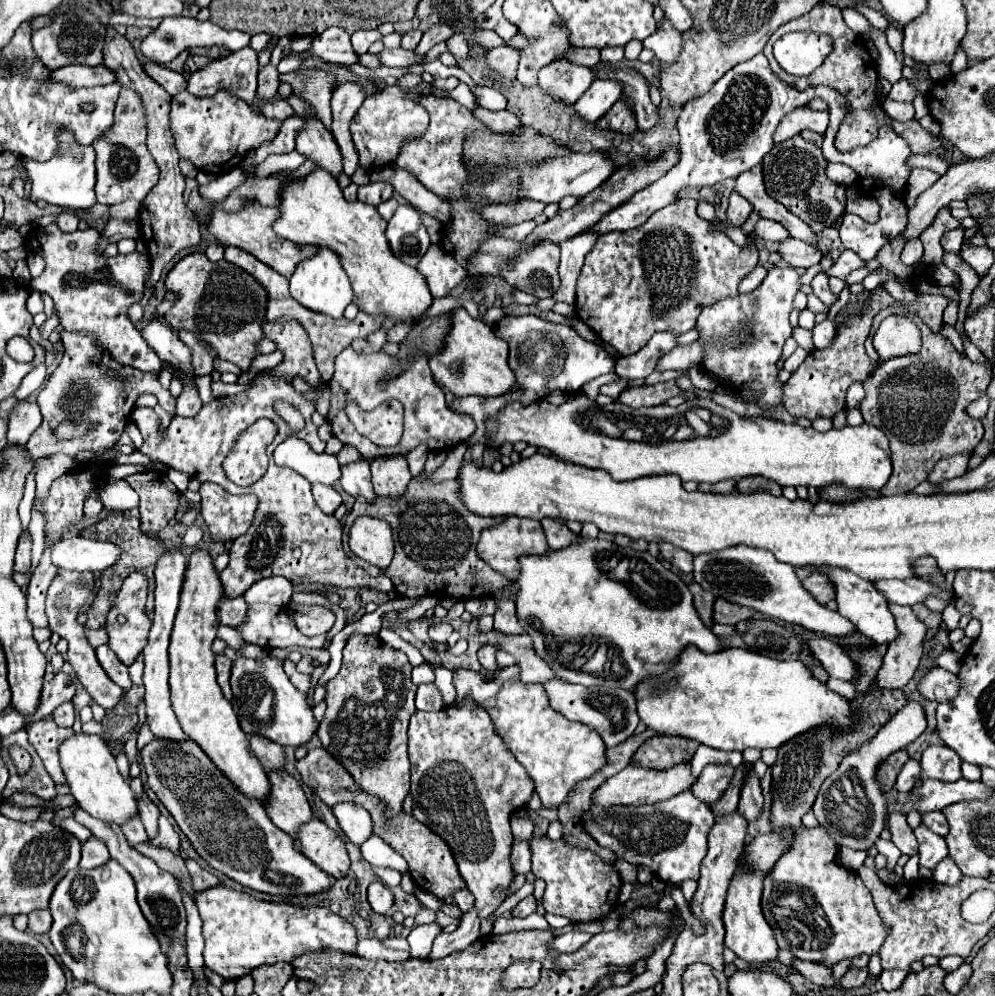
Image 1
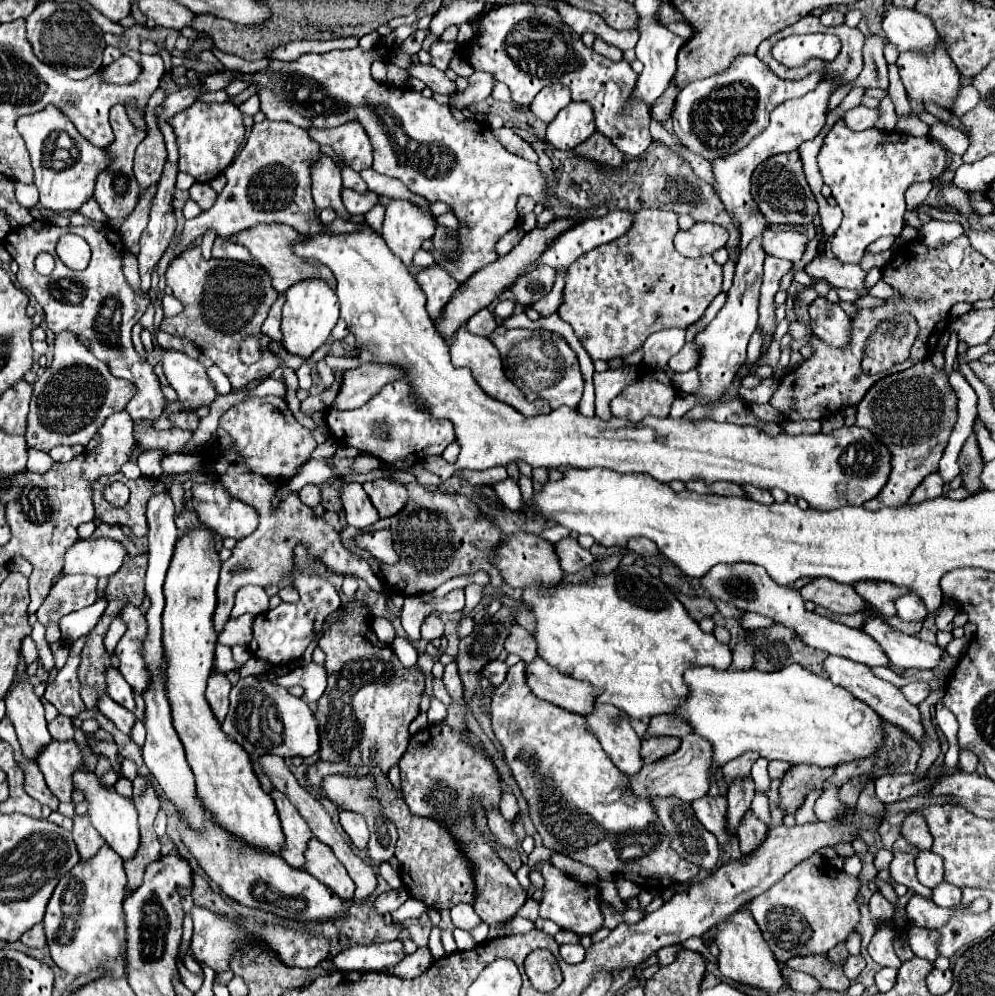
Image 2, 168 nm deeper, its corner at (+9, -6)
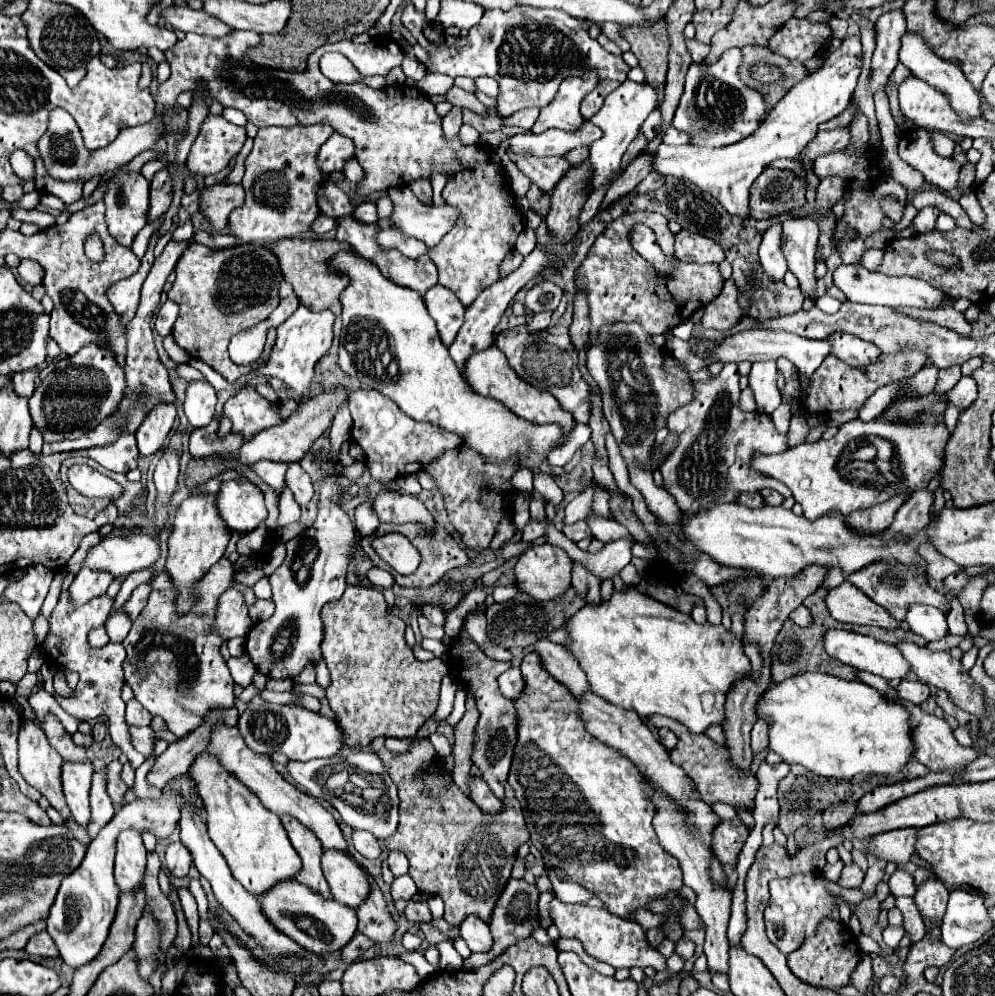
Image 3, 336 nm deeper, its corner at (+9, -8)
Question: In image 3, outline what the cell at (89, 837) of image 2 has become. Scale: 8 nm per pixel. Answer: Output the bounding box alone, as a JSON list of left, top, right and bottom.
[86,769,116,839]

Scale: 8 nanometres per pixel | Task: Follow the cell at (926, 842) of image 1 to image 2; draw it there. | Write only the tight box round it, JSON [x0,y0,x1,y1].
[916,851,944,889]

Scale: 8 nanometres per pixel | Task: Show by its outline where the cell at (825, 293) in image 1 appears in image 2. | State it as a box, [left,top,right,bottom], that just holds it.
[810,301,850,347]

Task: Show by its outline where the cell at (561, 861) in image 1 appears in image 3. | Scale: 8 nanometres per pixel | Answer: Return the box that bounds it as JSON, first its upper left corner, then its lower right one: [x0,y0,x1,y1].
[550,899,666,971]

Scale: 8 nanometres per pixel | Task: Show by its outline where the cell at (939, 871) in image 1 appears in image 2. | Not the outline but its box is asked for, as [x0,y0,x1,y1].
[932,881,962,907]

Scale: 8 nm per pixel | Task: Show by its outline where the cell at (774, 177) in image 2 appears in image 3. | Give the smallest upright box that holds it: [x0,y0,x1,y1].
[750,167,806,219]

